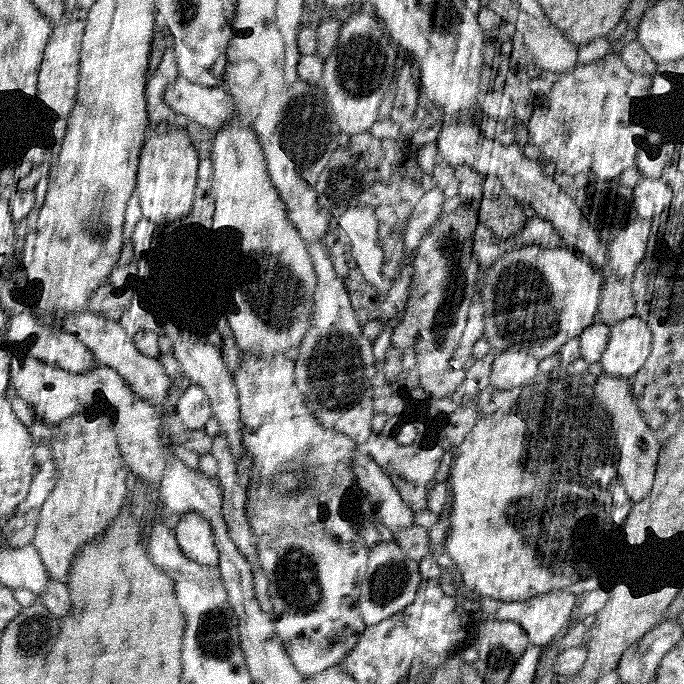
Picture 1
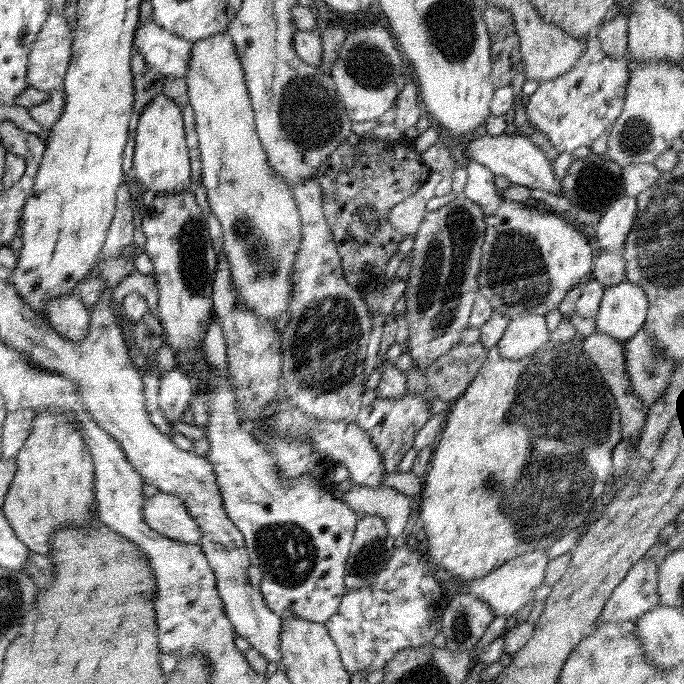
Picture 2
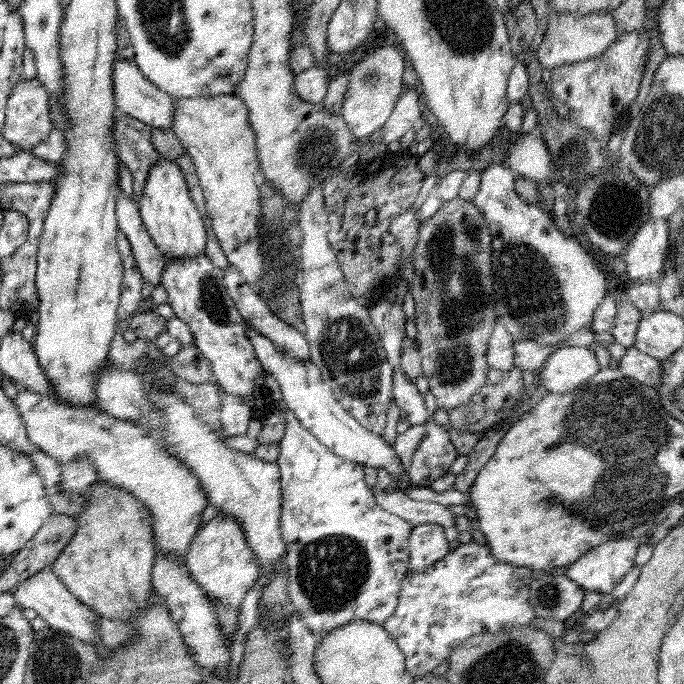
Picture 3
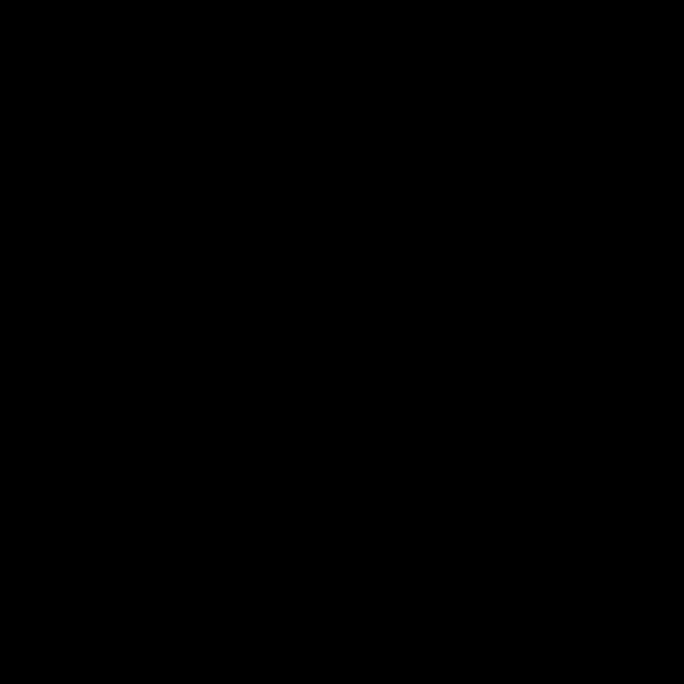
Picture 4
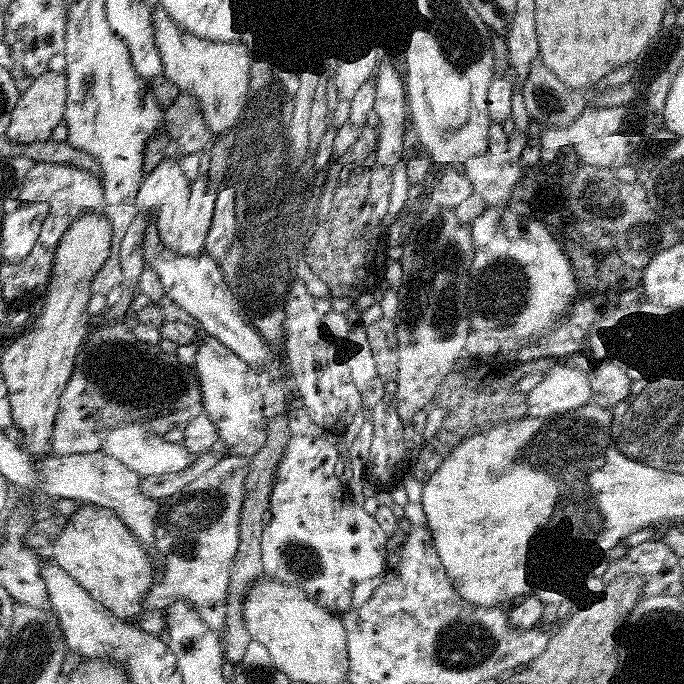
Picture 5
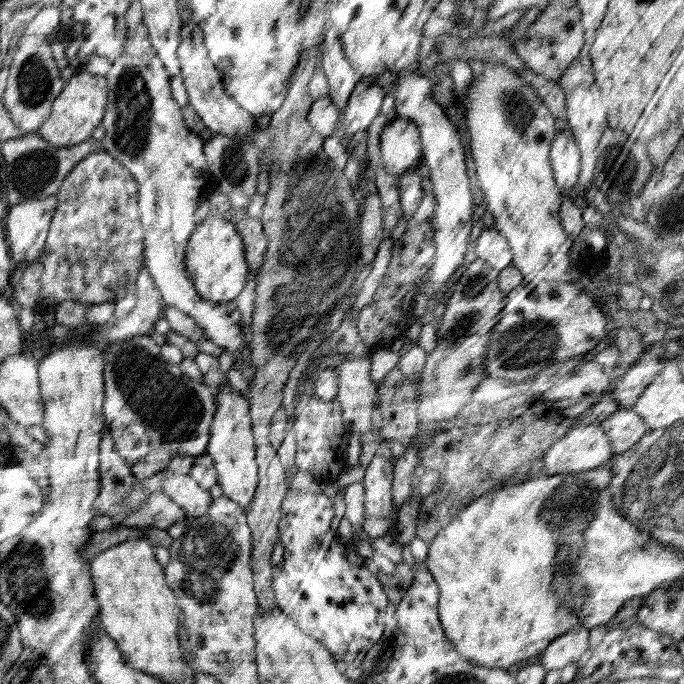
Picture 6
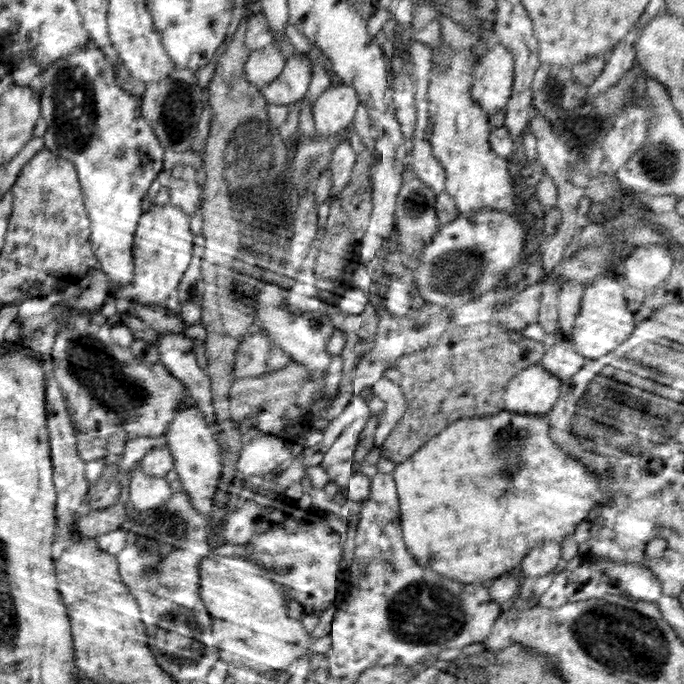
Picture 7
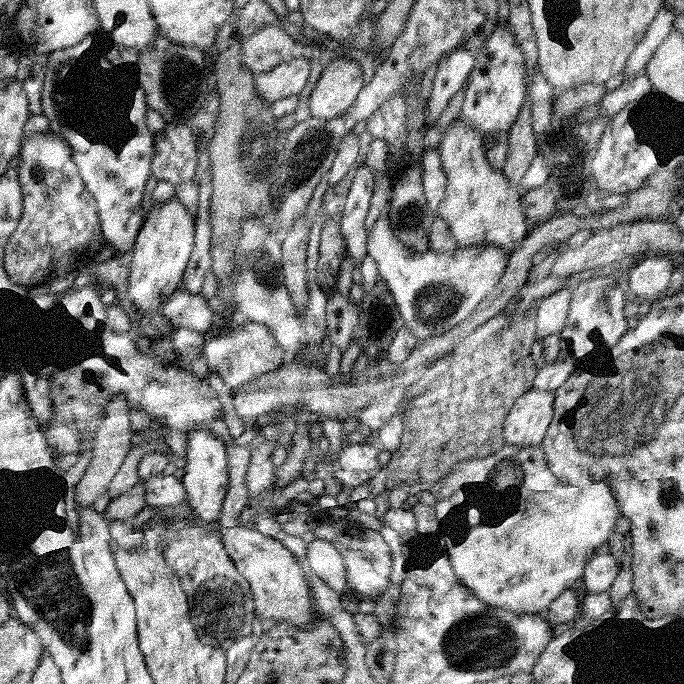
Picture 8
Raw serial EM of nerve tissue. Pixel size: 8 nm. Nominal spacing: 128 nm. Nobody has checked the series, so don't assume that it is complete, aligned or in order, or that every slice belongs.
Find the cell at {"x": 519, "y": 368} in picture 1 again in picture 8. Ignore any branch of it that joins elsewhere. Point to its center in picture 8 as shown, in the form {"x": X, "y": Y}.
{"x": 529, "y": 419}

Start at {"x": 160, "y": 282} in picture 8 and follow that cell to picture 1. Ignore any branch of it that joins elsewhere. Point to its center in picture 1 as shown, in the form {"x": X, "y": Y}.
{"x": 168, "y": 170}

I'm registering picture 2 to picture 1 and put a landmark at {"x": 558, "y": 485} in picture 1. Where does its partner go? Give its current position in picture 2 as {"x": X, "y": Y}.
{"x": 542, "y": 438}

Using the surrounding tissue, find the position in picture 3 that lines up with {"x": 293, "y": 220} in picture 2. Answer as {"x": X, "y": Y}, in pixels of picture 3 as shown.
{"x": 301, "y": 256}

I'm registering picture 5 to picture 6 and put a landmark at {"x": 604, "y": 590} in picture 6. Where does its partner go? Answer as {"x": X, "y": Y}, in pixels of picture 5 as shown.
{"x": 606, "y": 519}

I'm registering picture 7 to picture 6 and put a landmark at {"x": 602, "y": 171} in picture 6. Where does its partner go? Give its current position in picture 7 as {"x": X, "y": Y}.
{"x": 531, "y": 90}

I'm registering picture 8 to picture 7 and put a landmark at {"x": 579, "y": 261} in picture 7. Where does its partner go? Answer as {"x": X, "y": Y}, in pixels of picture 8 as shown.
{"x": 575, "y": 274}

